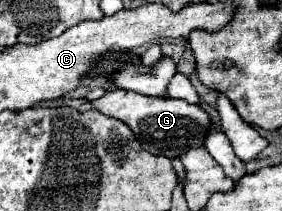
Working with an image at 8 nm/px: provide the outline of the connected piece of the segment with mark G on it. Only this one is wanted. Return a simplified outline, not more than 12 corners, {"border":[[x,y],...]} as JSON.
{"border":[[111,89],[81,111],[127,123],[141,147],[181,157],[209,131],[183,99]]}

